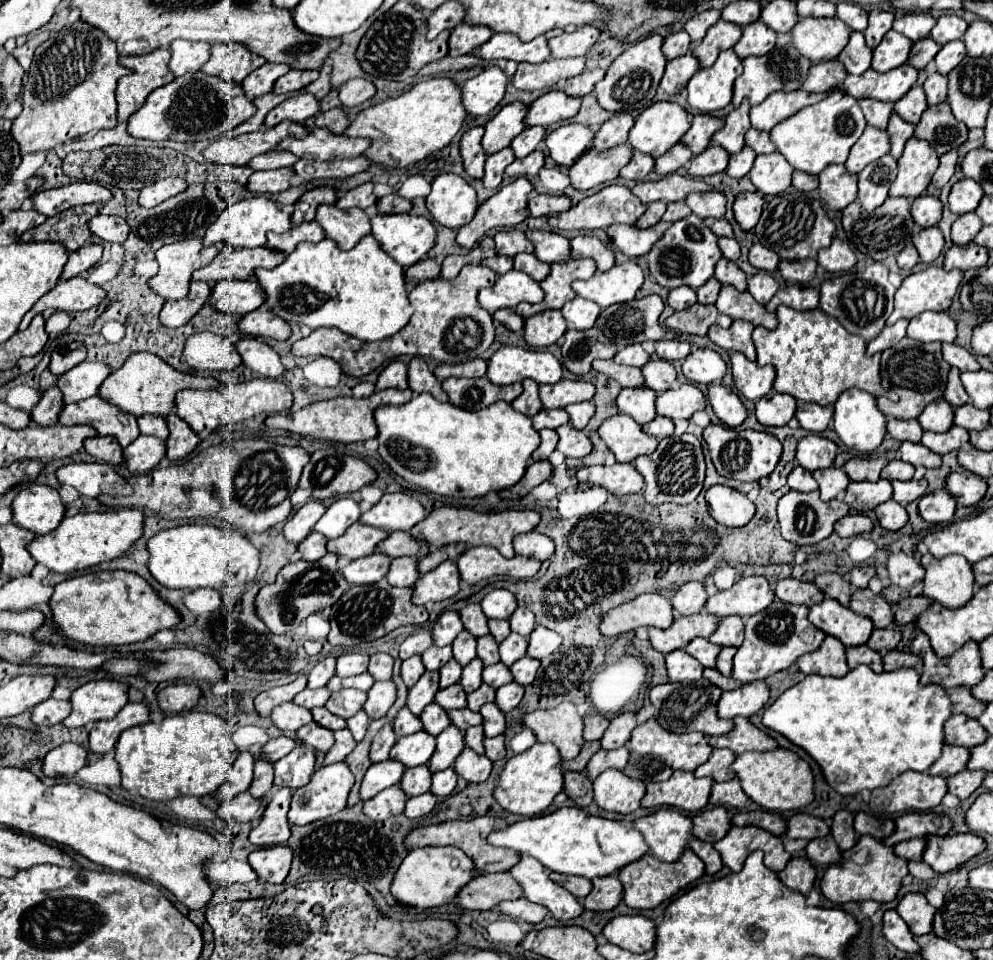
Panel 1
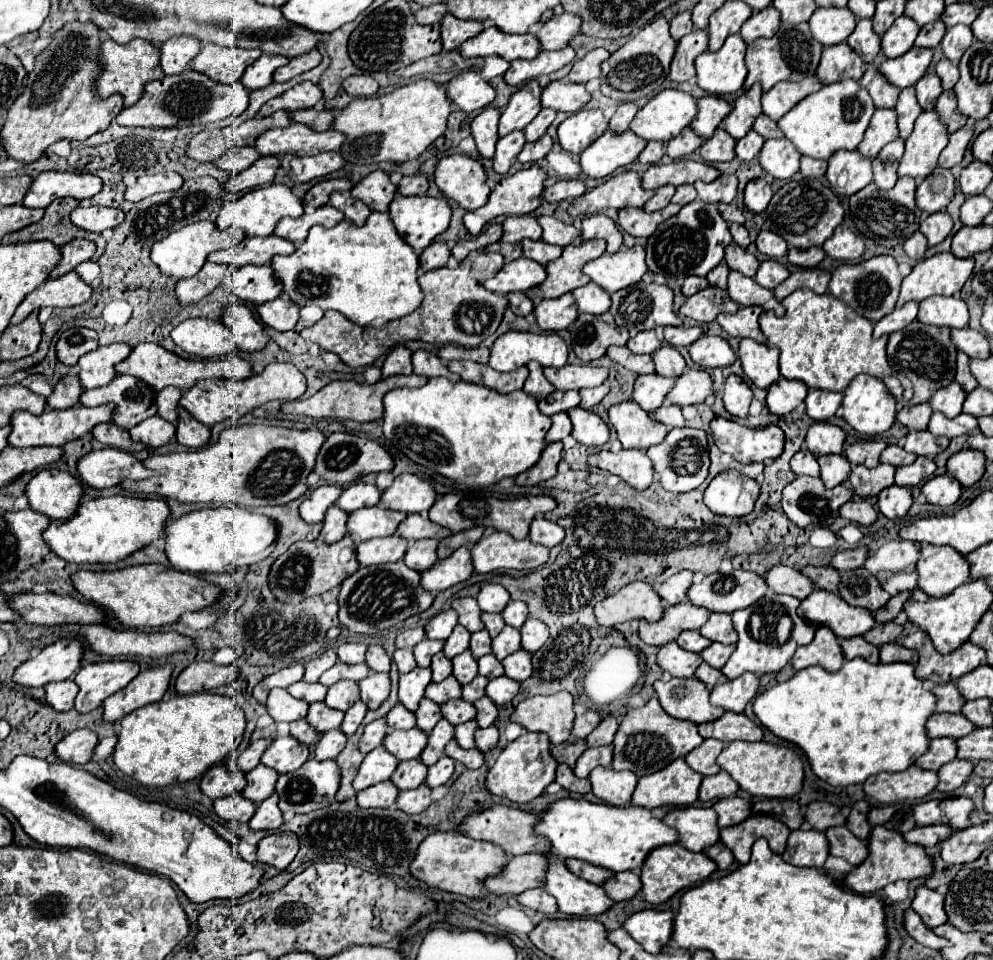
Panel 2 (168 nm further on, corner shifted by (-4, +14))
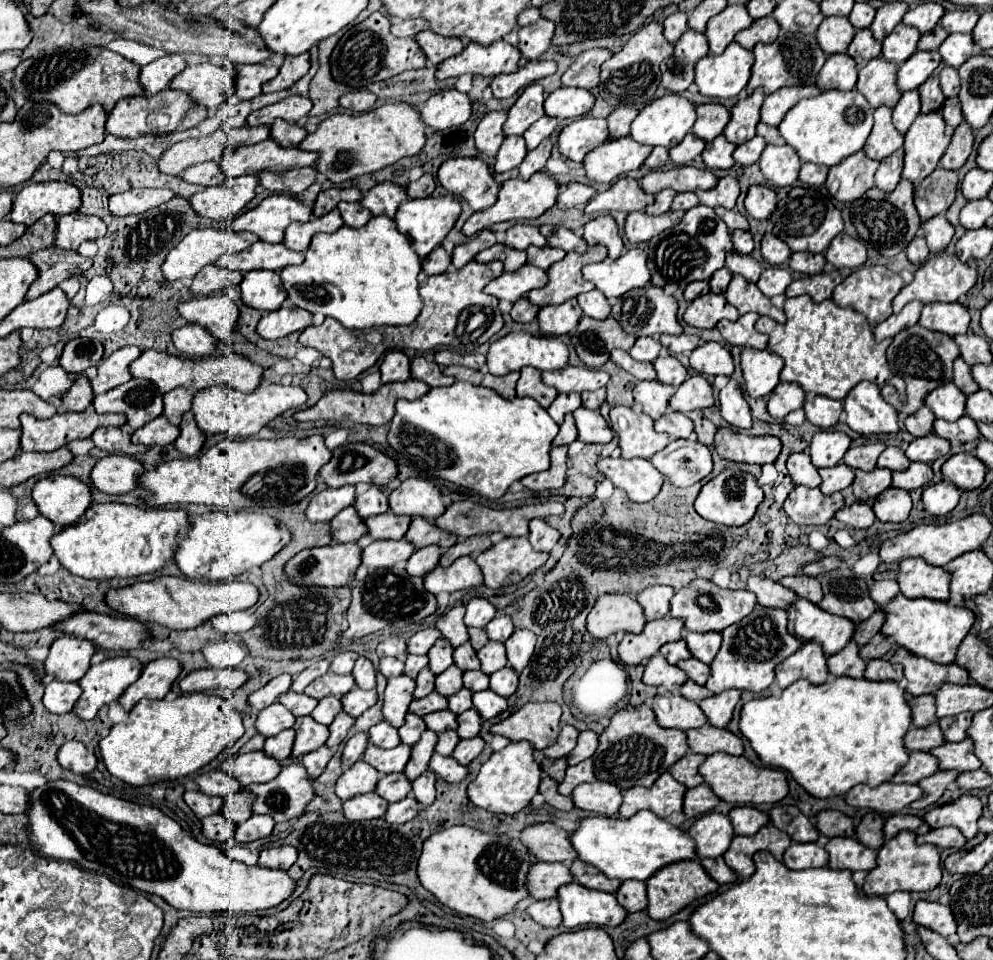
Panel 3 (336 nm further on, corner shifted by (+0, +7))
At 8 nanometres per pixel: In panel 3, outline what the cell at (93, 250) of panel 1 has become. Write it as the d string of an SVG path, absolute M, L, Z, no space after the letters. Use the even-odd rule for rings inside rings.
M47 248L33 252L29 260L37 266L39 278L31 284L27 298L37 298L55 286L59 286L63 280L77 276L91 268L91 258L81 256L77 250L63 250L63 248Z

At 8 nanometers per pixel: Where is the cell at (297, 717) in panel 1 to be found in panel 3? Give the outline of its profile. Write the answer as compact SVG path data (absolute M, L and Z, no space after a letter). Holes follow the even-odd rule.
M279 702L267 706L265 710L259 712L259 718L257 718L257 730L269 738L269 736L275 736L279 734L281 730L287 730L287 728L293 728L295 724L295 716Z

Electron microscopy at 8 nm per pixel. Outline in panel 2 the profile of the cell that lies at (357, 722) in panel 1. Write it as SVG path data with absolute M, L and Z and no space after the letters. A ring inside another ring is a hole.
M355 701L355 703L349 707L349 711L345 713L345 719L343 719L343 723L341 723L339 729L341 729L347 737L353 735L353 733L357 731L357 727L361 725L365 713L367 713L367 707L365 707L361 701Z

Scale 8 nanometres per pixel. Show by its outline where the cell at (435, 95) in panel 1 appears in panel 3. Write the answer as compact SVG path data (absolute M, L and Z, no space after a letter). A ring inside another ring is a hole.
M395 102L363 114L333 114L325 118L319 128L299 144L299 148L319 152L315 168L331 182L341 184L345 180L391 166L401 158L419 154L427 140L425 130L427 126L423 126L423 120L419 120L419 110L413 104Z

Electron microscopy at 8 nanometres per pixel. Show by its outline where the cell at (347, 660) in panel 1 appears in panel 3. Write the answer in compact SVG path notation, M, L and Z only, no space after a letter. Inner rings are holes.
M341 652L331 660L331 672L335 674L351 674L351 668L355 666L355 660L359 658L357 652Z

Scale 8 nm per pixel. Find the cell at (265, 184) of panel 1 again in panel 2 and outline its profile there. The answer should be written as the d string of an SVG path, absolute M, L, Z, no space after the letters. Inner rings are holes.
M259 157L249 169L245 169L243 173L231 177L225 183L225 191L239 195L245 189L269 185L273 181L277 169L279 169L279 159L277 157Z

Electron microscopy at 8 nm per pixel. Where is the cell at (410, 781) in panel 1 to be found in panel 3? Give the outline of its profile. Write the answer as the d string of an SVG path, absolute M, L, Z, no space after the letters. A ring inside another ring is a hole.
M399 772L387 774L387 776L381 776L375 790L387 802L397 802L397 800L403 800L405 796L411 794L411 782L407 780L407 776L403 776L403 772L401 774Z

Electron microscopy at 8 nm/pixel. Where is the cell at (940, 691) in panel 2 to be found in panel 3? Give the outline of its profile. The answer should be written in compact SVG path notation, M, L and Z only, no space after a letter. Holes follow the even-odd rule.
M933 694L915 696L909 702L909 706L913 710L913 726L927 726L931 722L937 722L937 716L935 716L935 696Z

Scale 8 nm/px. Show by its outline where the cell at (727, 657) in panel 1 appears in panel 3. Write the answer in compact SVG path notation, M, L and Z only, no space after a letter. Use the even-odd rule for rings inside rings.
M695 658L681 660L677 666L683 668L683 670L687 672L687 676L689 676L691 680L695 680L697 684L701 684L701 686L707 682L707 676L709 676L709 672L711 672L709 664L703 664L701 660L695 660Z

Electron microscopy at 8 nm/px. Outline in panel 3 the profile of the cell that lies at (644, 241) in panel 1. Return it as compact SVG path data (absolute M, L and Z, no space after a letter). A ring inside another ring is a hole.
M669 210L659 216L649 216L645 212L631 212L625 220L625 236L631 242L647 242L653 236L661 234L663 230L679 224L683 214L685 214L683 210L677 210L677 212Z

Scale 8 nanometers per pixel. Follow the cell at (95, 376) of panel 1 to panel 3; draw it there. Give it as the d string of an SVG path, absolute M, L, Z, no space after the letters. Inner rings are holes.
M125 346L121 350L115 350L109 358L103 358L97 364L97 376L91 380L91 388L95 394L103 394L119 384L125 384L131 380L129 374L129 362L133 362L141 350L137 346Z

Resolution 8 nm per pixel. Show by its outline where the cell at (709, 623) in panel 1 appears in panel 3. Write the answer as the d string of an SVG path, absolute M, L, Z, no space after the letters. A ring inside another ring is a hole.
M667 616L647 622L643 632L625 634L625 638L619 644L619 662L631 666L647 664L647 660L655 656L663 644L681 640L683 632L685 632L683 620L679 618Z

